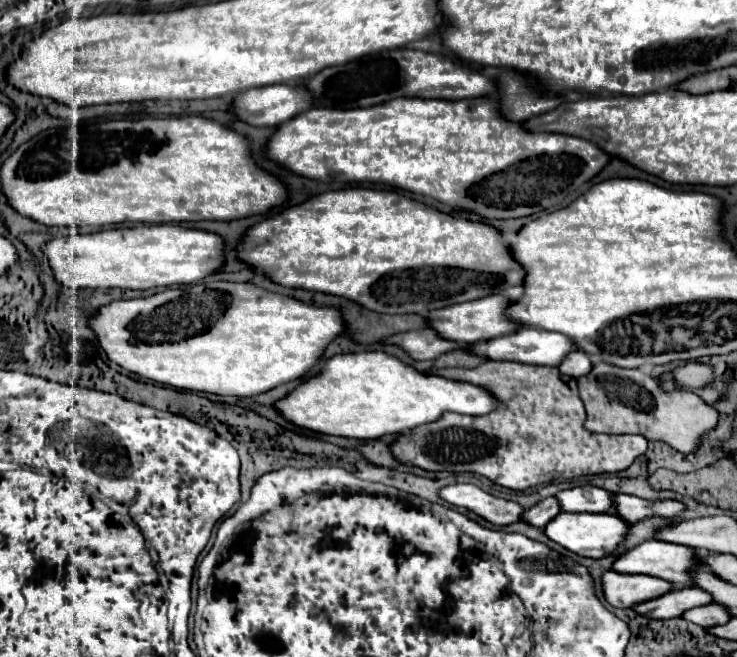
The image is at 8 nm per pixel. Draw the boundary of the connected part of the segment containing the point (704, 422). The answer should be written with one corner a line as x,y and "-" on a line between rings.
598,363
592,371
578,379
580,399
584,401
588,419
586,429
594,433
638,433
648,441
664,441
680,453
694,453
700,447
700,437
716,429
720,413
702,401
696,393
674,391
664,393
656,379
640,369
622,369
608,363

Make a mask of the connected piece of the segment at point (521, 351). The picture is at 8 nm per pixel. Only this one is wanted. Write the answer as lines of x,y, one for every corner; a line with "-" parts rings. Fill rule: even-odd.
524,327
524,329
518,329
516,333
510,333
510,335
504,335
504,337
496,337
492,341
478,341
478,343
472,345
472,351
478,353
480,357
486,357
486,359
492,359
492,361
518,361
518,363
536,363
536,365
560,365
560,361
568,353
578,351
578,349
576,349
576,343
572,343
572,339
564,337
562,333

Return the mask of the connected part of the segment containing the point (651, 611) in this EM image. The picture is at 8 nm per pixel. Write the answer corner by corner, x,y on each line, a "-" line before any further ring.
684,587
684,589
674,589
658,599
640,603
634,609
640,615
652,617
652,619
672,619
672,617
682,617
684,611
688,611
692,607
700,607
704,603
712,603
712,597
708,597
708,593
704,593
704,589

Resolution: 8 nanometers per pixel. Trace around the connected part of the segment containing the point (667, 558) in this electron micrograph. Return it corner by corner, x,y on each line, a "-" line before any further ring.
644,541
636,549
624,553
612,569
618,573
644,573
666,579
676,587
692,585
688,573
696,567
698,551
692,547
668,543
668,541

